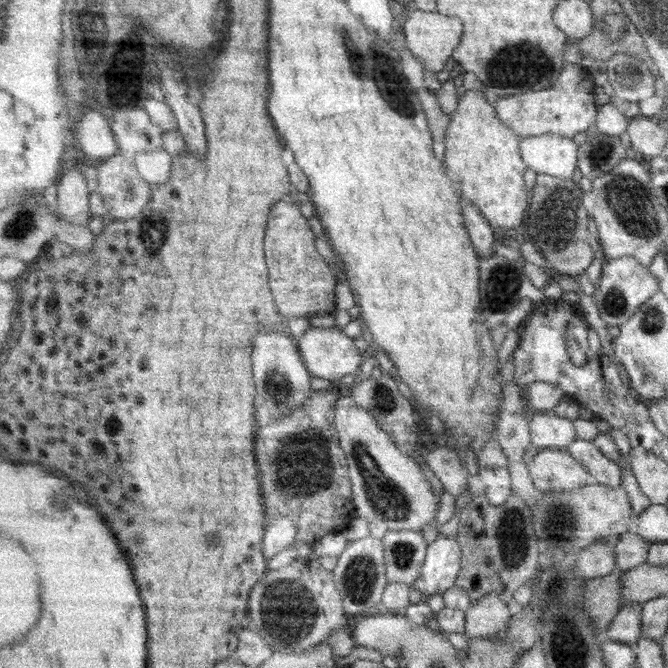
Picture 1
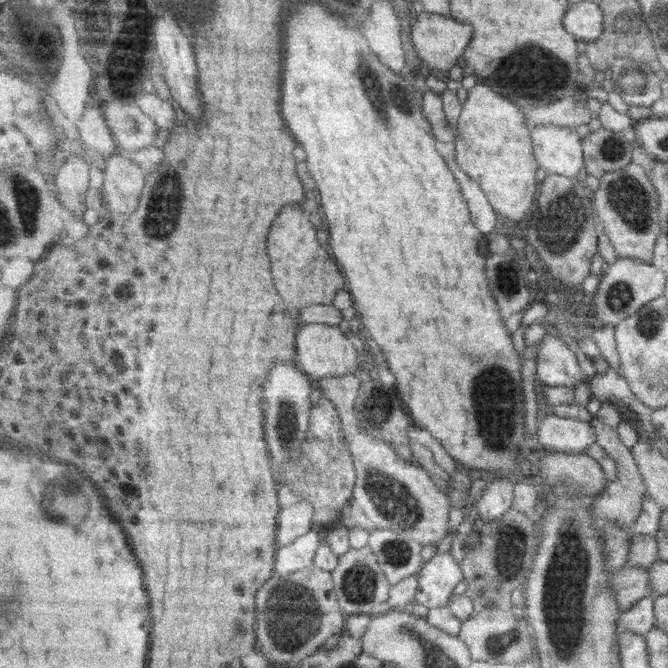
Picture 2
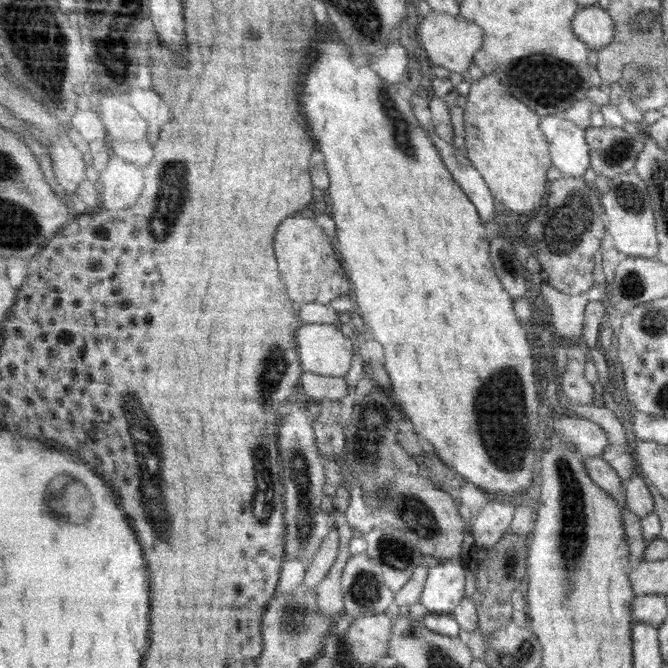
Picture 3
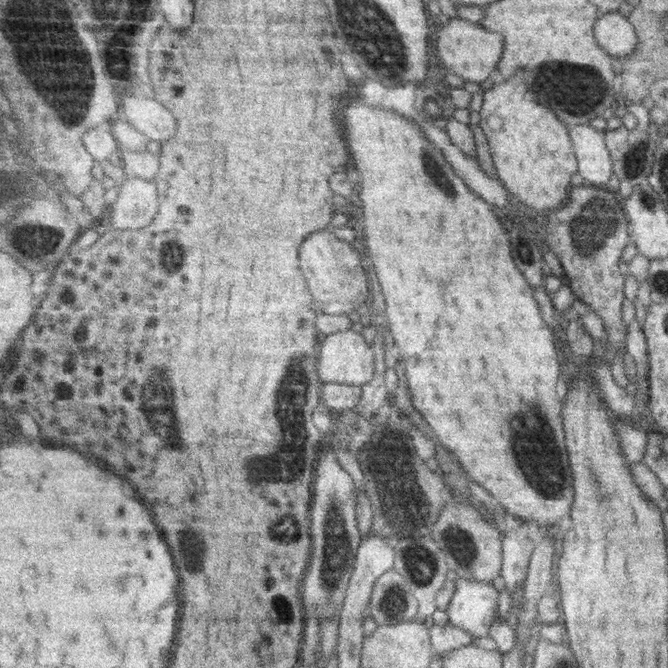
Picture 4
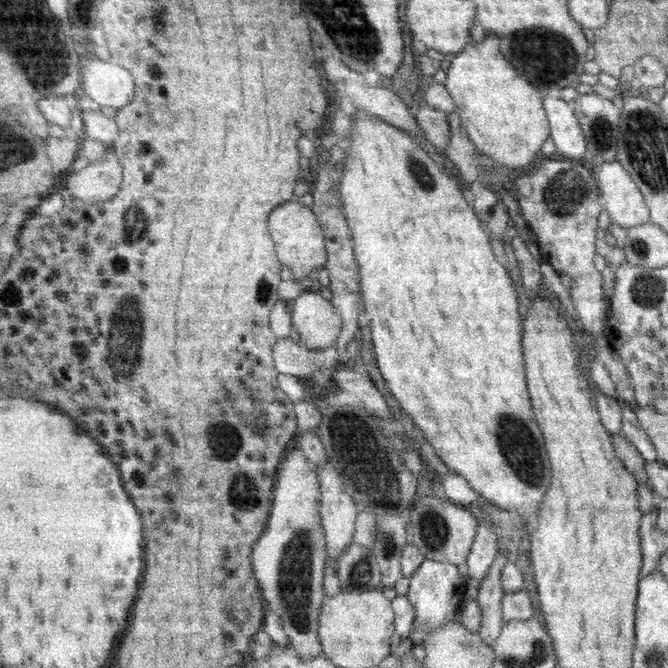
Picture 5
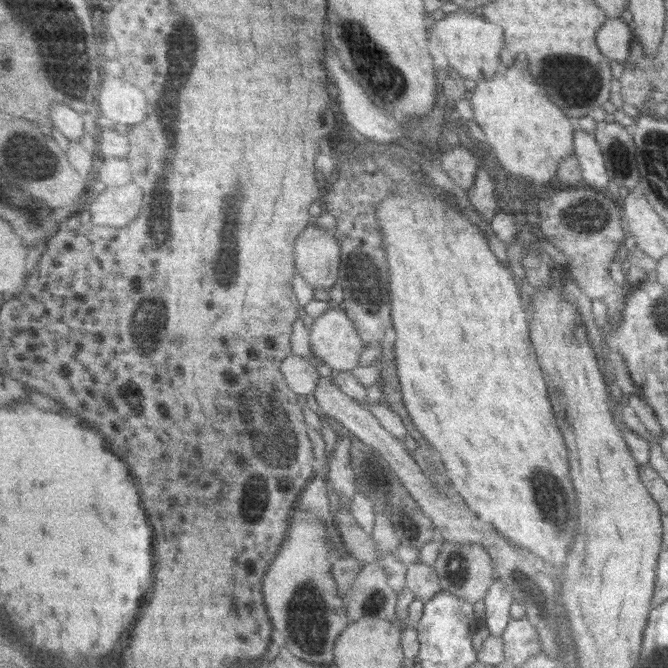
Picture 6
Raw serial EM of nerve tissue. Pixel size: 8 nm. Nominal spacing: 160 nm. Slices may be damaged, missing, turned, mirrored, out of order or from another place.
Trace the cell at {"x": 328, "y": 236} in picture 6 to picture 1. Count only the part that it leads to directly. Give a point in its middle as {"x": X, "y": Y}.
{"x": 305, "y": 284}

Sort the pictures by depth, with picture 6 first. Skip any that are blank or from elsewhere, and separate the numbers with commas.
6, 5, 4, 3, 2, 1

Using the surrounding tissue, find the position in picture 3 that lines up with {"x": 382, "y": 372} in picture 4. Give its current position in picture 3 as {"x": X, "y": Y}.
{"x": 361, "y": 362}

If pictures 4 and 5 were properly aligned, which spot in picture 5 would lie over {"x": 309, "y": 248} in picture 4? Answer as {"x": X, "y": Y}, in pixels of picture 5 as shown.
{"x": 273, "y": 215}

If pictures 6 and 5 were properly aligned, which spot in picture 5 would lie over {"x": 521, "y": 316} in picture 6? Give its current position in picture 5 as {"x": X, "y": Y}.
{"x": 504, "y": 290}

